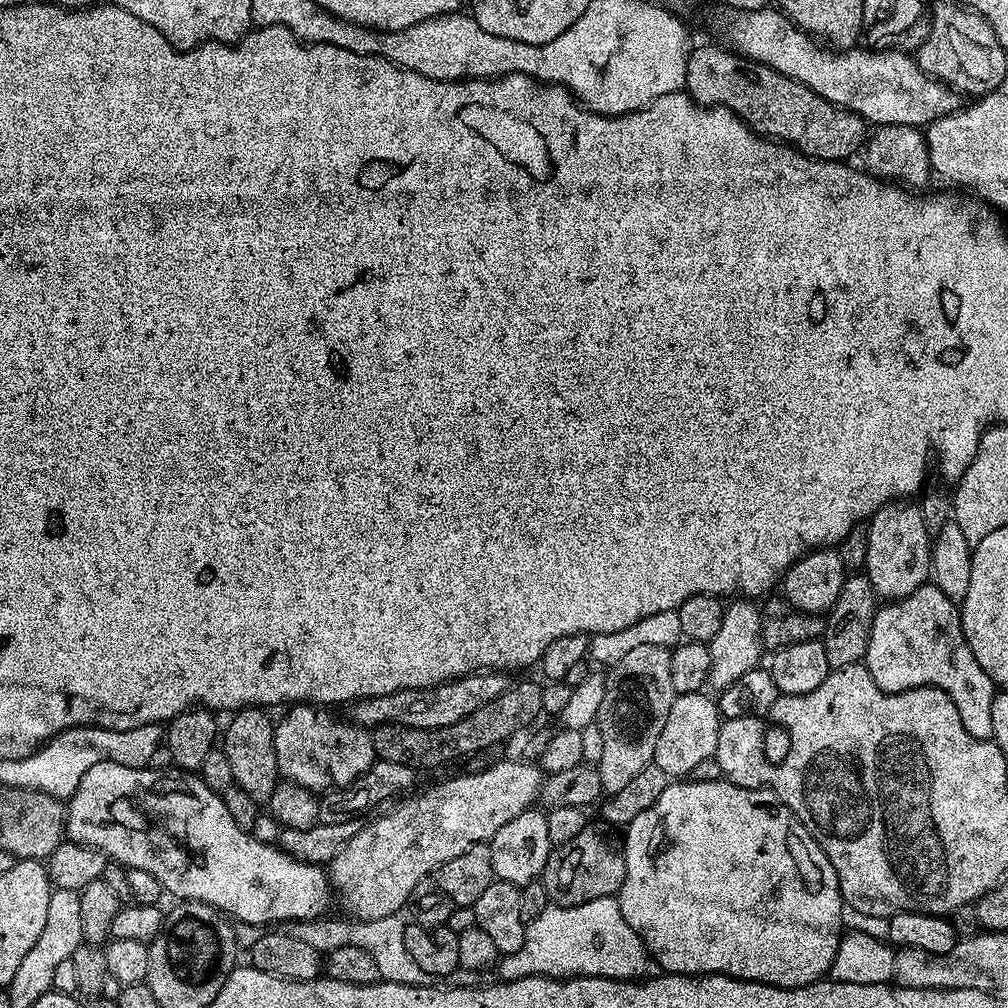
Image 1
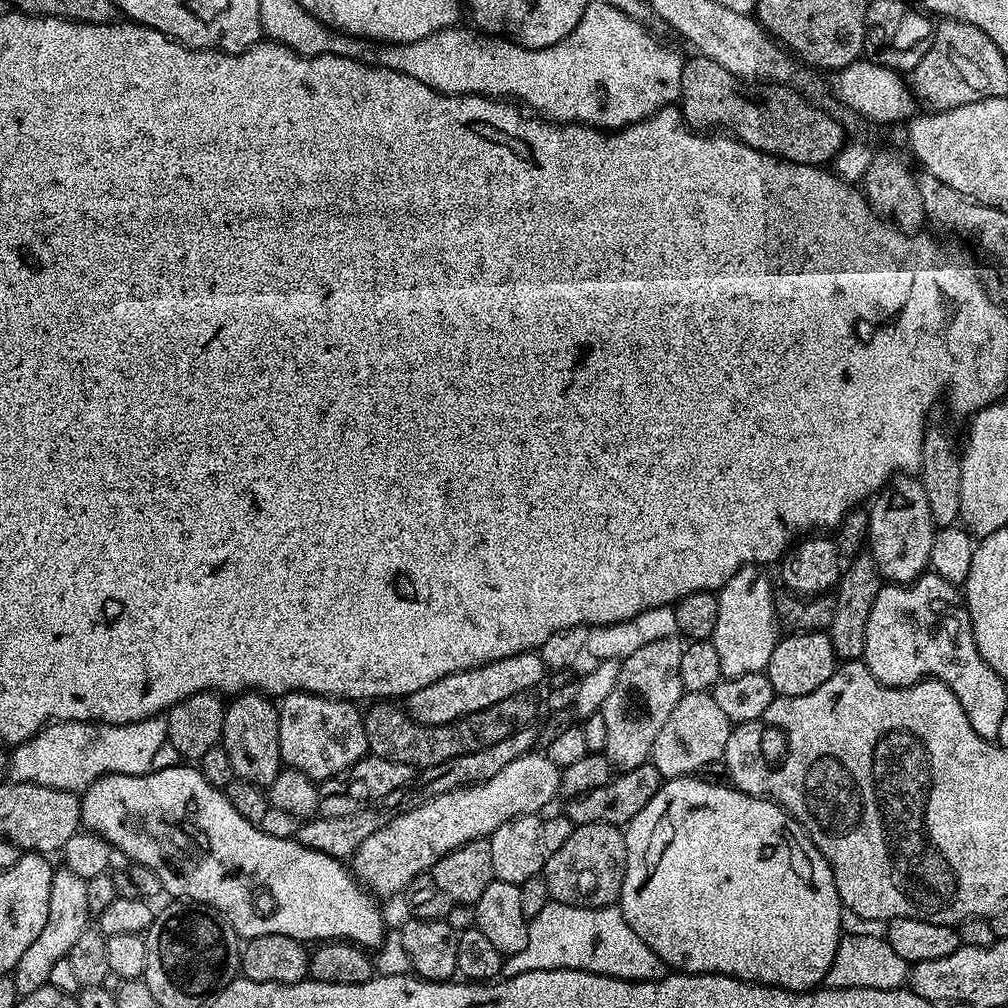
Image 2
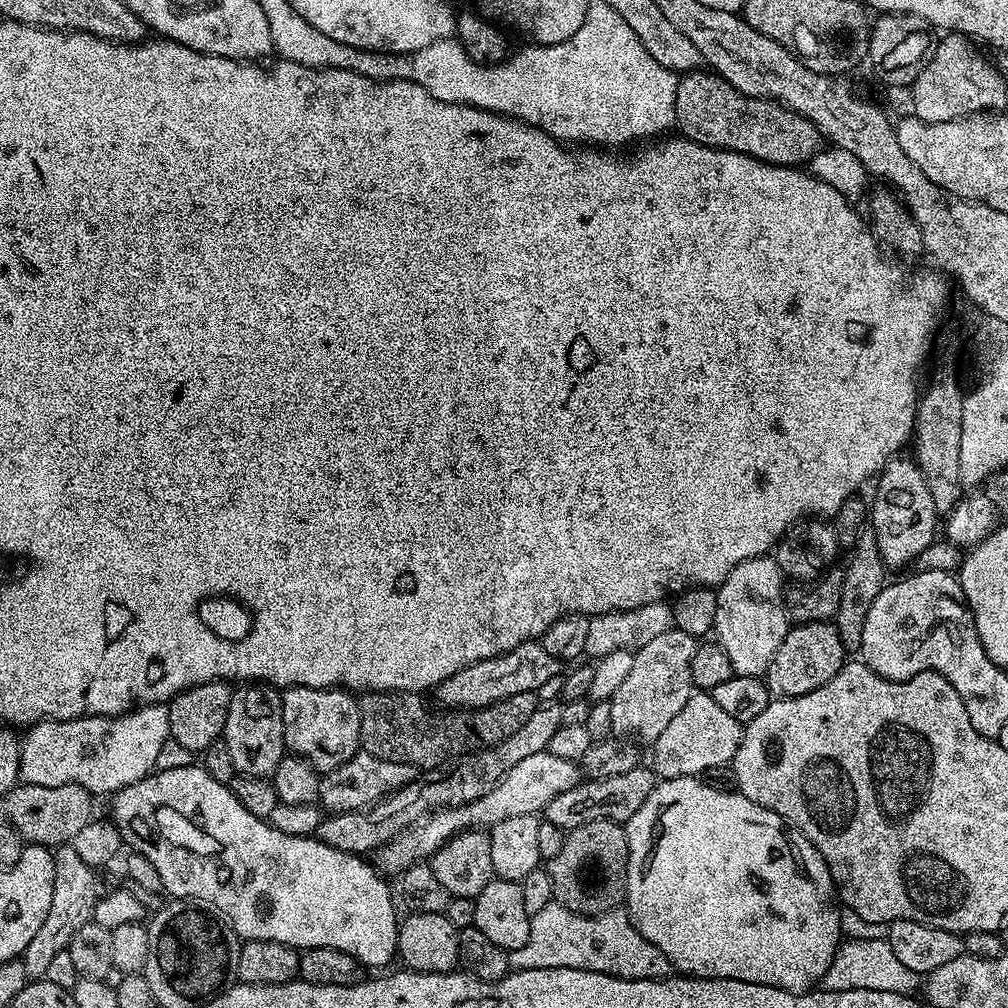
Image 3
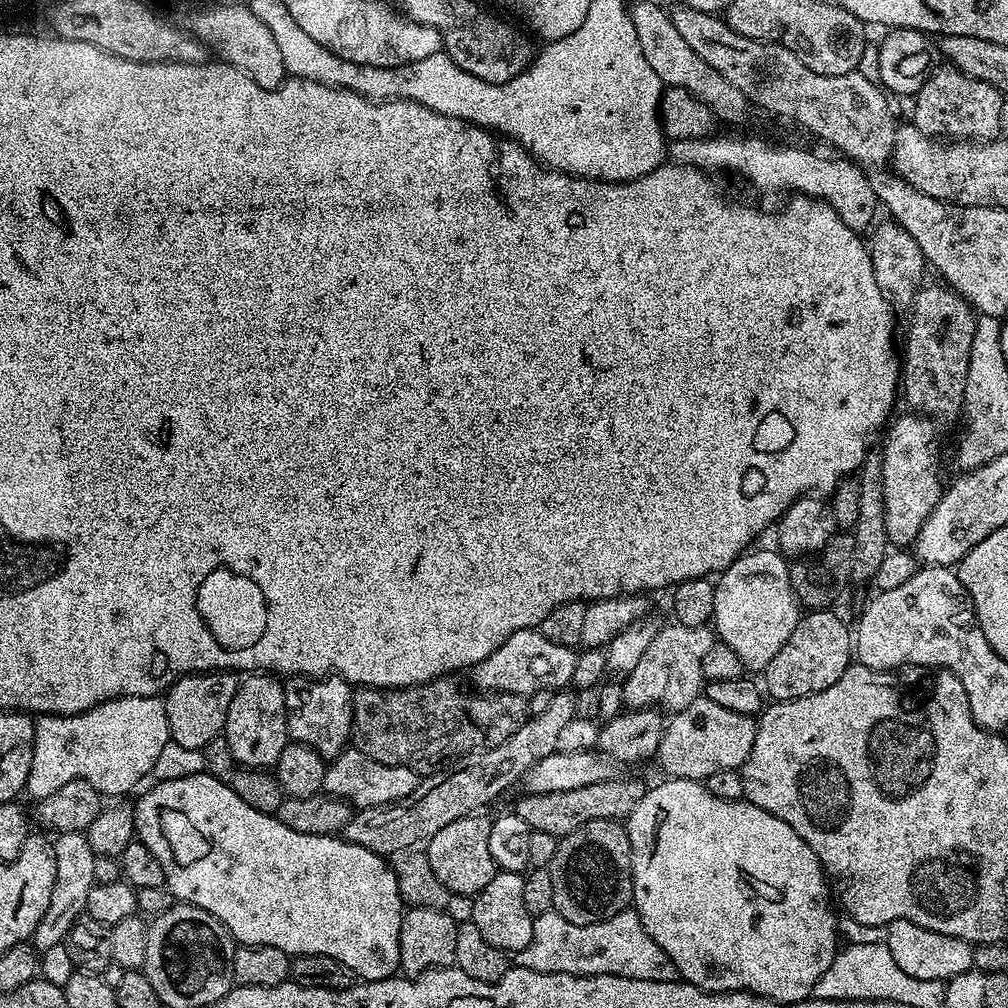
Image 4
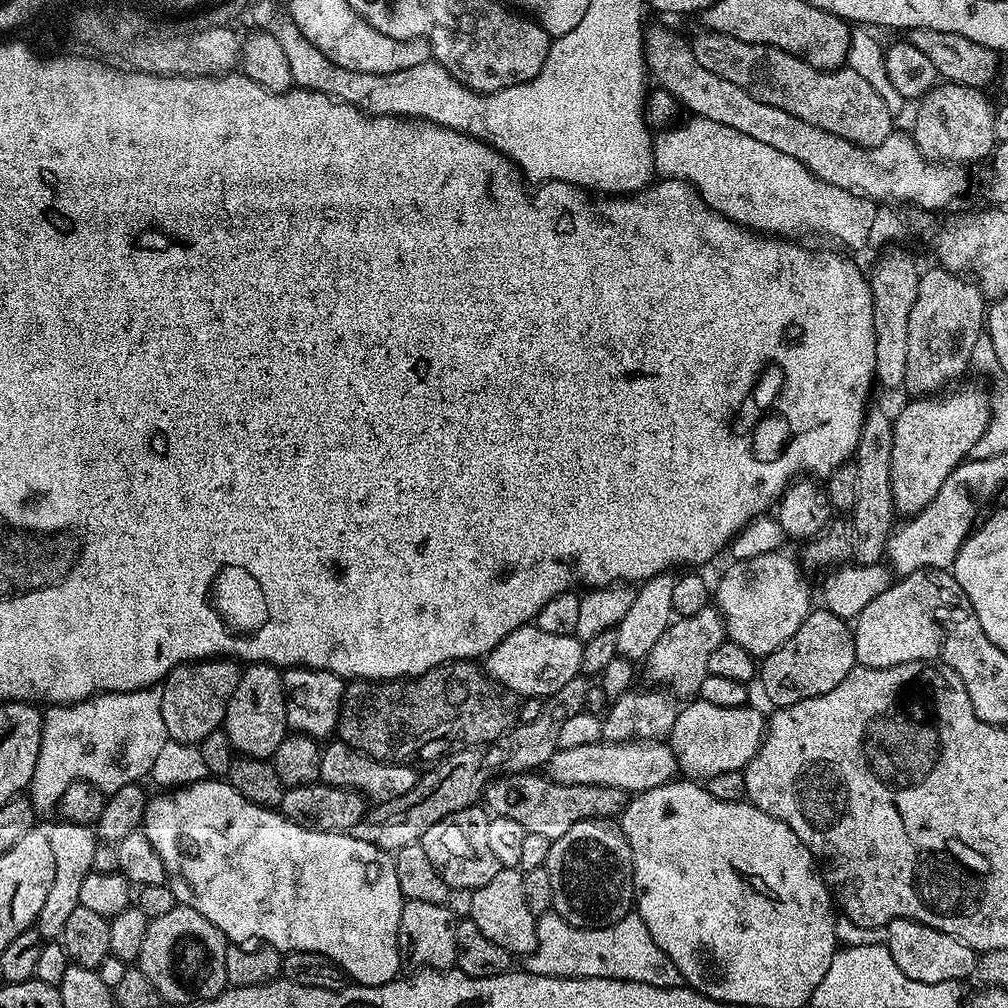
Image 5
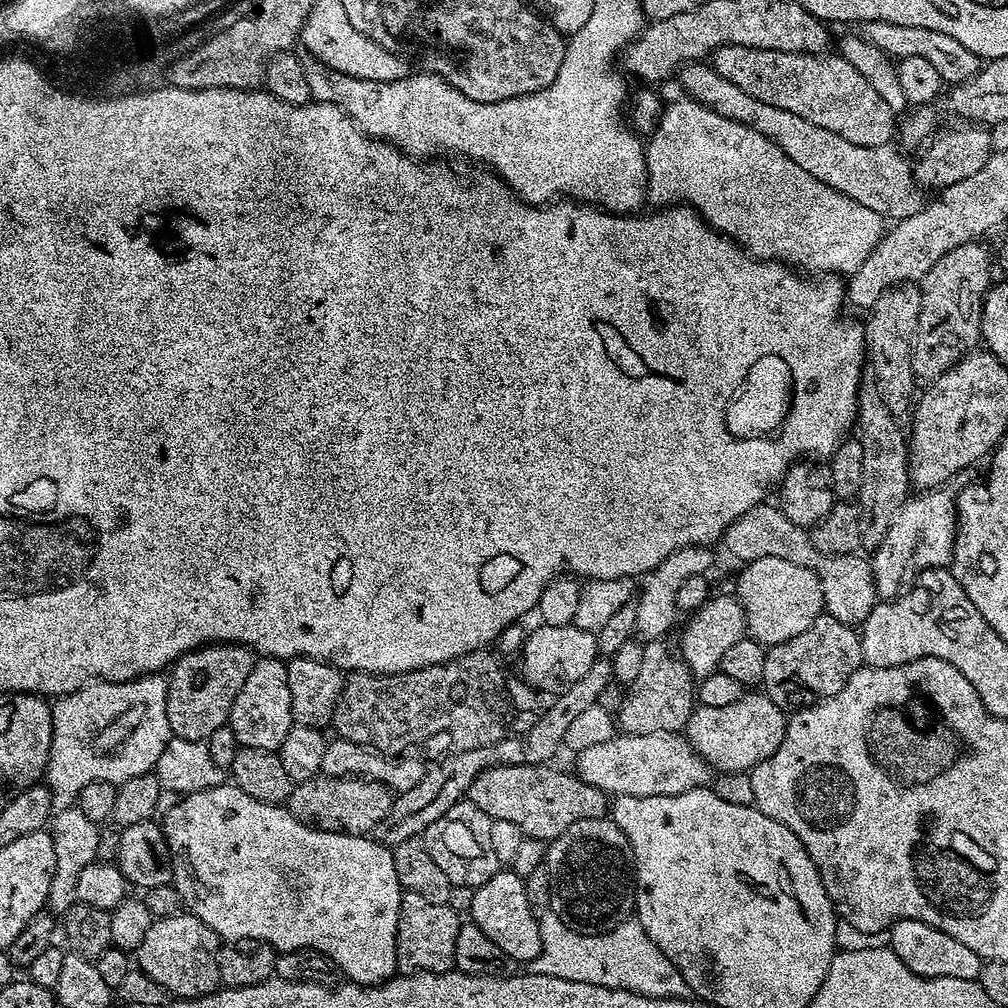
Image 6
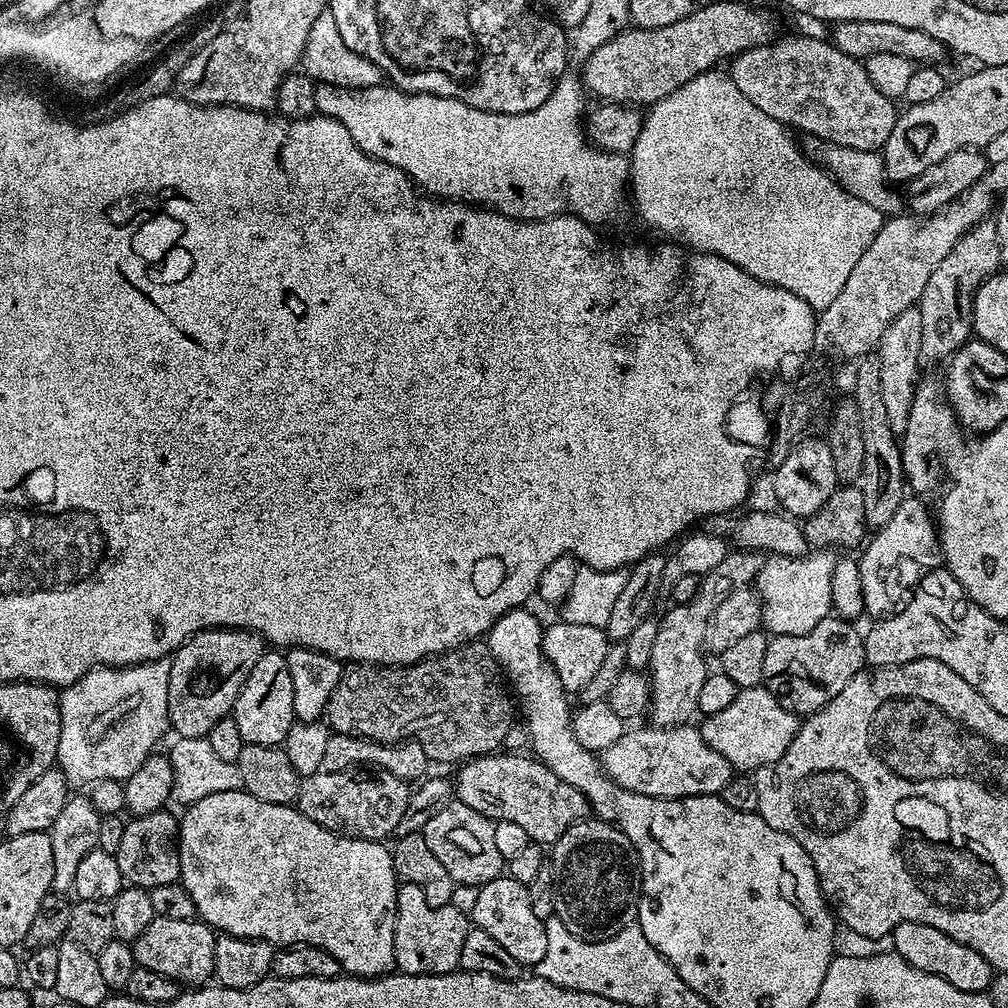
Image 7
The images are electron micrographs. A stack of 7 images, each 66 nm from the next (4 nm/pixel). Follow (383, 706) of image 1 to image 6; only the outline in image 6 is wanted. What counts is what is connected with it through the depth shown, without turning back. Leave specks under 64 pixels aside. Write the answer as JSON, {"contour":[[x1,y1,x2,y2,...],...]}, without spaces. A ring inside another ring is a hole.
{"contour":[[575,623,566,626,536,626,533,632,529,631,525,635,524,647,518,653,520,672,525,682,551,694,559,693,578,682,578,678,582,678,582,674,594,666,597,658,596,633,582,630]]}

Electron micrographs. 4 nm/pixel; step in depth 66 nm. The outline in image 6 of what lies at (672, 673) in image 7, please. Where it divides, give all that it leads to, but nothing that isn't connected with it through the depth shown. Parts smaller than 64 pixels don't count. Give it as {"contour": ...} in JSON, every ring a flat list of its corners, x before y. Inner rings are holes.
{"contour":[[661,638,658,640,649,640,644,644,644,653,642,654,642,666,638,673,638,678,634,678,634,682,627,689,628,697,620,704,620,709,615,709,614,715,616,722,621,733,633,736,634,734,662,734,663,732,679,732,683,733,688,726,688,719,692,717,692,710,694,707,694,677,691,670,688,669,688,665,680,659,679,655,668,645,667,639]]}

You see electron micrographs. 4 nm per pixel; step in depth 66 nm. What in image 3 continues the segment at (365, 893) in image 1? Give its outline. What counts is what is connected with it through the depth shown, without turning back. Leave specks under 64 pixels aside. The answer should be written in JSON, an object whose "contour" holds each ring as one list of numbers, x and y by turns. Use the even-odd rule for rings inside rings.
{"contour":[[546,750,532,754,530,758,522,758,522,762,511,768,490,791,482,794,482,798,469,804,437,808,431,814,425,815,415,826,401,832,395,840,386,845,388,860,397,864,397,869,403,870,410,864,431,858,441,845,457,832,484,830,498,822,506,822,506,818,536,816,543,813,548,803,558,798,558,794,566,794,566,790,581,783,581,780,582,768,577,761,557,758]]}

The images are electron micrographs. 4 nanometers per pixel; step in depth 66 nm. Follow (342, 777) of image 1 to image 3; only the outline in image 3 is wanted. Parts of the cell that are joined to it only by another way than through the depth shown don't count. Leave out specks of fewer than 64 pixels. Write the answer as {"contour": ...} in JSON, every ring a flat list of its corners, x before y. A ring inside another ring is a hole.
{"contour":[[294,686,283,689,280,701,285,749,291,755,311,762,317,772,323,774,334,770,342,766,342,762,350,762,350,758,361,751,360,701,351,691]]}

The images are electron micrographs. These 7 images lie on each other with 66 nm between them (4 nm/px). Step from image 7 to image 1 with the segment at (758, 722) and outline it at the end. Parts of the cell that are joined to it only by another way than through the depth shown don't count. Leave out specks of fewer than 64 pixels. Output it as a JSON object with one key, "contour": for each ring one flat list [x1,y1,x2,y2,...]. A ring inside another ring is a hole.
{"contour":[[701,690,677,695,666,717,666,726,658,734,658,746,654,746,653,764,657,764,670,778,684,778,694,770,698,762,715,757,722,717,719,703]]}

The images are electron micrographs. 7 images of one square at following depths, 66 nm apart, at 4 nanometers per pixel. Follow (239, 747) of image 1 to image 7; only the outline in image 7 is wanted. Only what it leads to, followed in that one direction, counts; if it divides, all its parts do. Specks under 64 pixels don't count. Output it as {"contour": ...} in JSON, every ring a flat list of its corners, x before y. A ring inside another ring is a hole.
{"contour":[[266,650,262,658,254,662,254,670,250,670,250,678,246,678,230,715,238,722,238,731,245,744,283,745,286,734,290,734,290,726,296,720,290,666,286,666,283,651]]}

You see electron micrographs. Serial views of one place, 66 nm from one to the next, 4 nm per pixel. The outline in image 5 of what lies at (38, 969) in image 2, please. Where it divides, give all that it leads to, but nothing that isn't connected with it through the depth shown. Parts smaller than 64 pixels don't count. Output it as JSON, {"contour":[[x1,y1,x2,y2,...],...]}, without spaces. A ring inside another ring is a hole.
{"contour":[[61,819,59,823,47,825,46,828,54,853,54,882,50,882,50,894,46,894,46,903,42,905,40,916,35,922,35,927,45,938,59,937,66,926,66,918,70,918,70,914,74,914,74,910,80,907,78,890,82,890,86,874,93,871,95,864,92,863,96,860,96,844,98,845,95,827,66,819]]}

